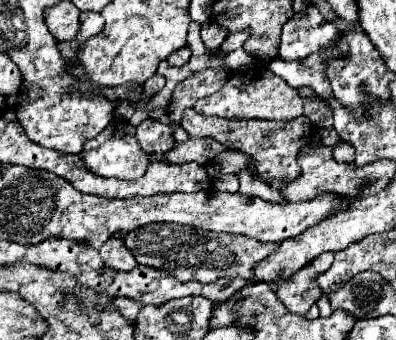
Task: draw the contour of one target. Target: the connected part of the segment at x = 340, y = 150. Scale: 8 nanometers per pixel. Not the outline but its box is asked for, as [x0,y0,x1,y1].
[333,142,355,164]

